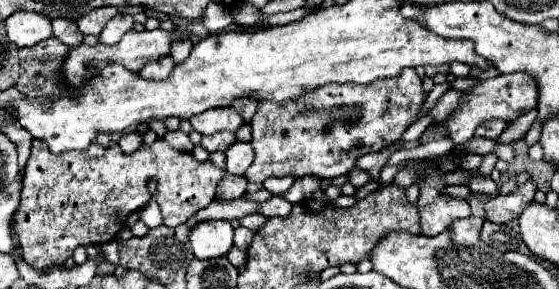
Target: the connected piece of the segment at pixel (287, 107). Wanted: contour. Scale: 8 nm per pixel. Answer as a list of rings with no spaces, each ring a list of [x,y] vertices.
[[[404,69],[398,77],[392,79],[376,79],[376,83],[368,83],[364,87],[356,83],[332,83],[324,87],[316,87],[316,91],[308,91],[300,95],[300,99],[292,99],[292,103],[272,103],[272,101],[258,101],[256,115],[252,117],[252,149],[254,161],[246,171],[248,181],[264,181],[268,177],[338,177],[346,175],[358,155],[380,151],[384,145],[400,141],[402,133],[418,121],[420,111],[426,103],[426,93],[422,89],[422,79],[416,75],[414,69]]]

